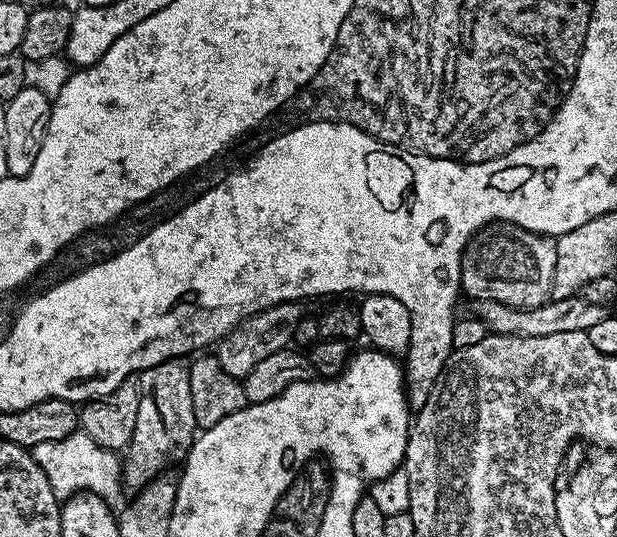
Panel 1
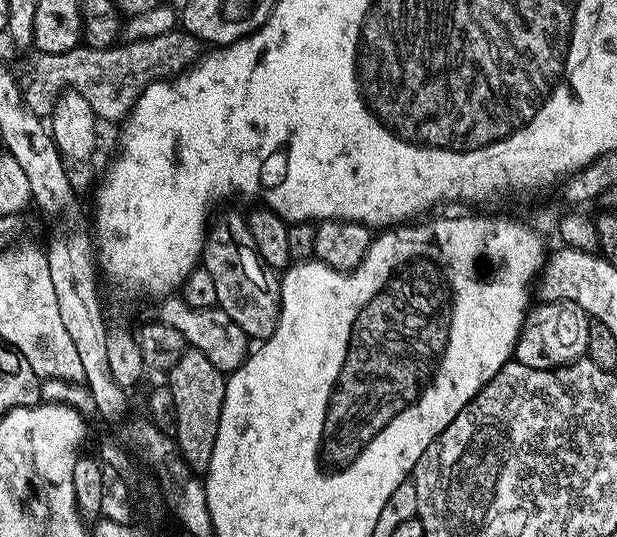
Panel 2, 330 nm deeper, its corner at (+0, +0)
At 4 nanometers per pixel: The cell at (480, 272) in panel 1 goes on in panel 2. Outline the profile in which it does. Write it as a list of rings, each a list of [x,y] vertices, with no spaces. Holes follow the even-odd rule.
[[[547,301],[533,307],[525,317],[514,358],[530,369],[554,369],[581,359],[588,351],[591,319],[576,303]]]

